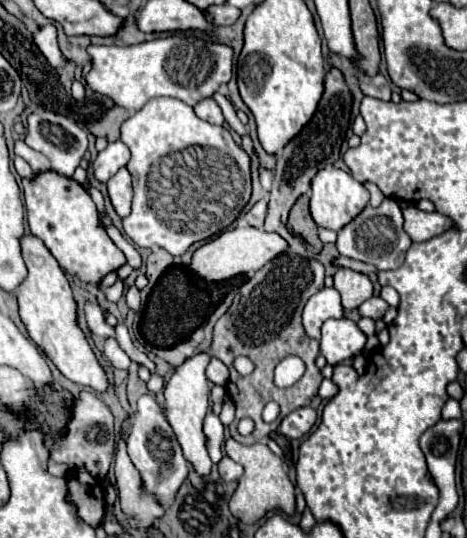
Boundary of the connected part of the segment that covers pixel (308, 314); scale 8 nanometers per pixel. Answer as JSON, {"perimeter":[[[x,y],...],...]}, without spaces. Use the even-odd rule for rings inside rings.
{"perimeter":[[[323,287],[319,293],[315,293],[303,311],[303,327],[305,333],[313,339],[321,337],[321,325],[327,319],[341,319],[343,307],[341,307],[341,299],[339,299],[339,291],[337,289],[327,289]]]}

